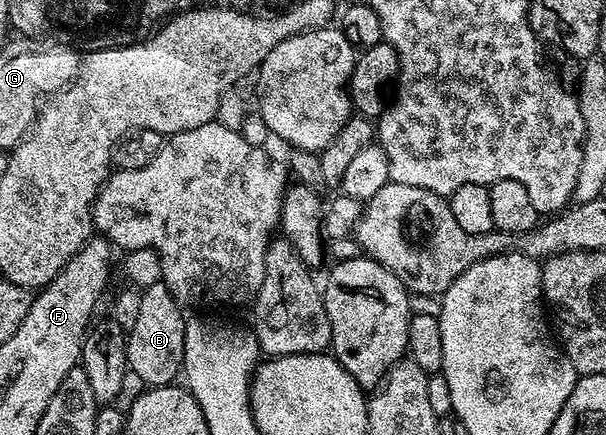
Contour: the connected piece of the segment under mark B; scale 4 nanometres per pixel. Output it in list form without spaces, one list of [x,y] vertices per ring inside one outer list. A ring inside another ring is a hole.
[[[160,282],[141,291],[139,317],[135,317],[135,329],[127,333],[125,352],[129,370],[139,373],[146,388],[168,387],[173,379],[182,374],[185,361],[185,325],[186,316],[181,316],[182,304]]]

